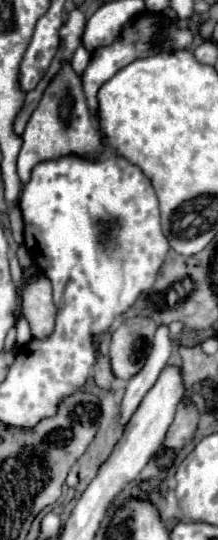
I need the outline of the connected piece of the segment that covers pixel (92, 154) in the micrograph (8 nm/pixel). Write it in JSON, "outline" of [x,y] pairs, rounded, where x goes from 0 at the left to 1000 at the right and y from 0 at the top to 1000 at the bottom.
{"outline":[[[289,115],[271,137],[216,159],[170,204],[151,207],[115,244],[106,244],[106,274],[87,281],[78,319],[106,341],[133,337],[142,315],[206,296],[261,296],[280,289],[362,289],[390,296],[445,296],[482,274],[472,252],[454,237],[436,237],[427,215],[399,200],[372,144],[335,133],[317,115]]]}

